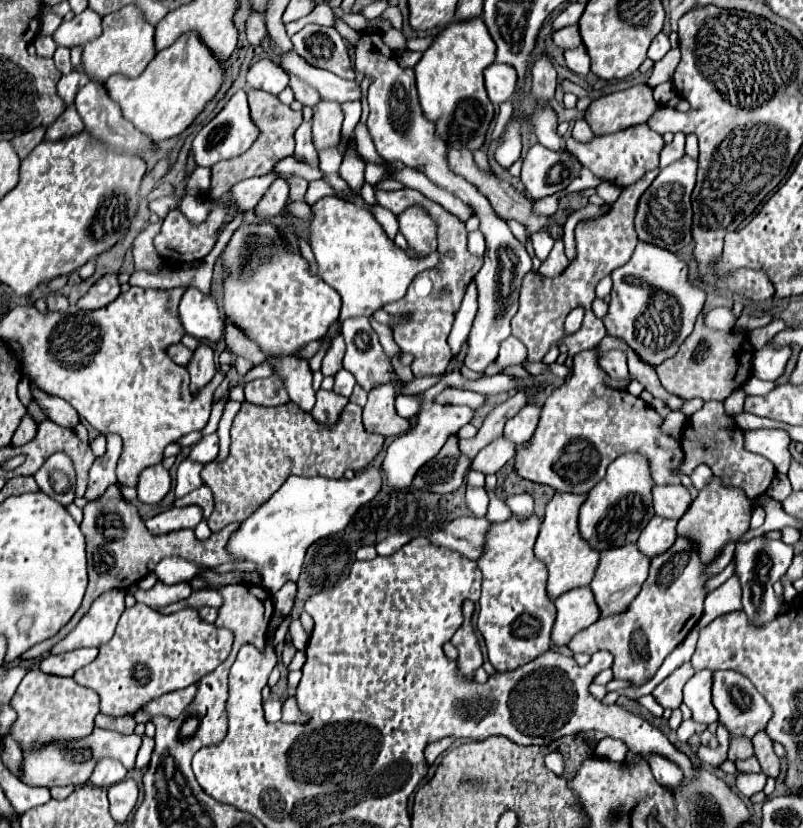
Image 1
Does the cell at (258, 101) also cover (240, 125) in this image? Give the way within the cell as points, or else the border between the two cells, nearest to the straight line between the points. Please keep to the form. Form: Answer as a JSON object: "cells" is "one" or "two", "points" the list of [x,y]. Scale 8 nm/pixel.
{"cells":"two","points":[[243,153],[251,148],[259,132],[259,128],[256,128],[255,121],[251,117],[246,94],[247,89]]}

